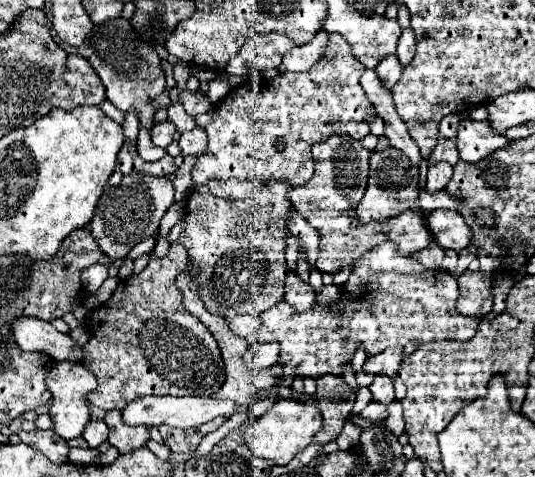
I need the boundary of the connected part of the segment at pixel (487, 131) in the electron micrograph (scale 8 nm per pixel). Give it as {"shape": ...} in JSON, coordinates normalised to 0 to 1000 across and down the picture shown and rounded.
{"shape":[[[862,247],[854,268],[854,319],[865,340],[888,344],[899,331],[940,310],[951,294],[925,281],[910,256],[892,256],[880,247]]]}

